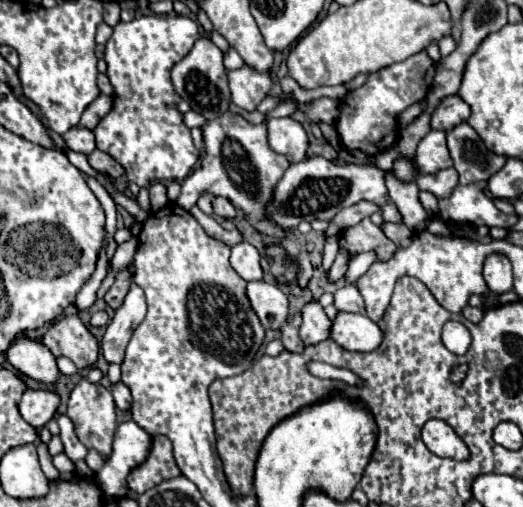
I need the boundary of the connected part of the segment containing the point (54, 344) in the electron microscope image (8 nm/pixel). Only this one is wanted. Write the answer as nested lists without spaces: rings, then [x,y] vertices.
[[[66,316],[46,332],[42,342],[54,356],[70,358],[80,370],[88,368],[98,358],[98,340],[88,332],[78,316]]]

